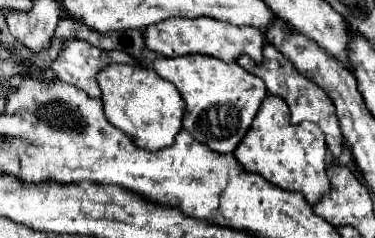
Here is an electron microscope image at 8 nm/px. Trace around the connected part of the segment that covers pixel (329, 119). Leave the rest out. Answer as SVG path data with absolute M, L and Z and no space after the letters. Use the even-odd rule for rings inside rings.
M265 45L263 47L263 61L261 63L255 63L251 57L247 55L241 55L237 59L237 63L247 69L249 73L255 73L257 77L263 79L267 91L271 95L279 95L287 101L289 105L289 111L291 111L291 121L293 123L303 123L303 121L311 121L311 123L317 123L321 127L321 131L325 133L325 139L327 139L327 147L331 151L331 155L337 159L339 153L341 153L341 147L343 147L343 135L341 135L341 129L339 129L339 121L335 117L335 107L333 107L333 101L327 97L327 93L315 85L311 79L303 77L295 65L291 65L291 61L287 57L283 57L273 45Z

